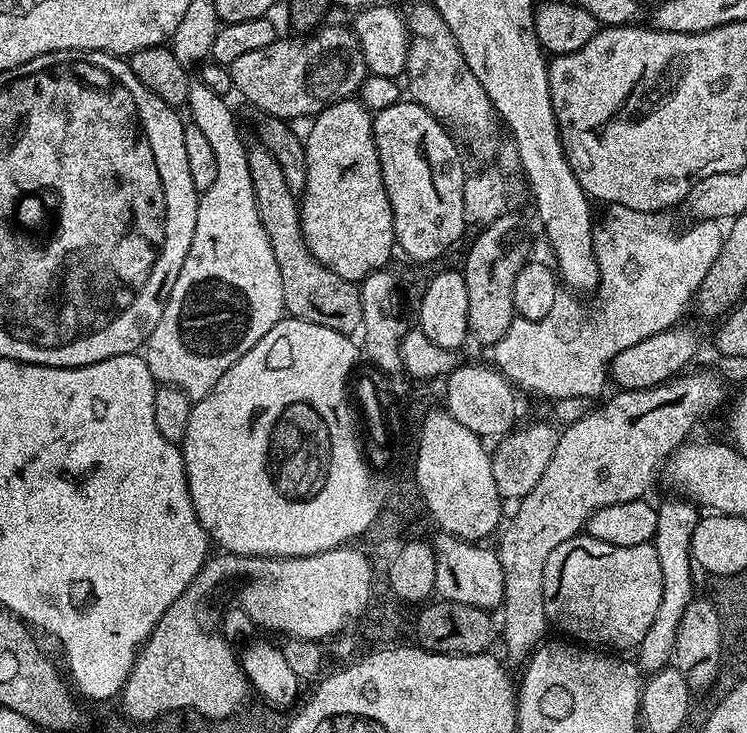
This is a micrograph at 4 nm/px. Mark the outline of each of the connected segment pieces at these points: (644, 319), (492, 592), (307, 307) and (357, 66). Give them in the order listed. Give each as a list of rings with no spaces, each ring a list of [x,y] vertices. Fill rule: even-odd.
[[[617,204],[607,205],[603,209],[604,217],[599,217],[598,223],[592,230],[592,249],[596,255],[598,262],[598,270],[600,271],[600,287],[598,289],[598,297],[600,296],[600,305],[596,308],[596,313],[593,316],[587,316],[584,313],[584,308],[579,304],[575,295],[569,294],[567,291],[557,291],[554,298],[554,307],[550,310],[550,314],[546,314],[546,318],[541,320],[521,320],[519,318],[512,321],[510,330],[506,339],[498,341],[491,345],[490,357],[491,363],[503,372],[504,377],[512,381],[517,389],[525,388],[528,392],[537,392],[540,396],[548,396],[549,401],[554,401],[562,398],[578,398],[579,396],[595,396],[601,395],[600,391],[604,387],[609,387],[610,384],[610,365],[612,359],[618,354],[622,354],[622,350],[634,346],[637,342],[642,342],[642,338],[650,338],[659,332],[667,332],[673,326],[679,325],[680,320],[684,316],[684,311],[690,308],[690,305],[695,301],[696,291],[702,286],[702,278],[706,278],[706,274],[710,270],[710,266],[714,266],[714,258],[718,258],[718,254],[724,245],[724,237],[726,228],[719,220],[702,220],[695,226],[696,228],[684,228],[681,232],[675,232],[672,229],[672,224],[667,220],[667,215],[664,212],[639,212],[638,210],[630,210],[630,206],[618,206]]]
[[[440,534],[434,540],[436,550],[436,592],[445,600],[473,604],[479,608],[496,610],[504,602],[504,575],[499,555],[488,546],[459,540],[456,536]]]
[[[253,147],[248,154],[250,162],[250,178],[254,182],[254,194],[258,206],[258,218],[262,218],[262,226],[266,230],[266,238],[270,242],[270,250],[274,250],[274,262],[278,262],[278,274],[282,274],[282,298],[284,299],[284,311],[289,317],[306,322],[314,322],[318,326],[326,326],[335,332],[352,334],[363,325],[362,298],[359,287],[353,281],[334,274],[308,248],[304,241],[302,226],[300,225],[300,206],[298,198],[290,194],[290,186],[286,186],[286,174],[282,174],[282,166],[278,166],[276,159],[263,147]]]
[[[336,24],[330,25],[329,28],[322,27],[317,27],[311,33],[312,40],[277,38],[270,42],[270,46],[262,46],[262,50],[242,54],[242,58],[238,58],[238,62],[230,68],[235,91],[256,92],[256,104],[264,111],[265,117],[273,116],[289,122],[297,122],[296,120],[302,119],[303,116],[315,118],[329,104],[353,99],[359,93],[365,78],[370,75],[366,58],[362,54],[362,46],[351,27],[339,28]]]

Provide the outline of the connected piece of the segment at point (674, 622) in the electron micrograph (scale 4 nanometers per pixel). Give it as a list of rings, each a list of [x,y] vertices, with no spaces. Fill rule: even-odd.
[[[687,498],[668,500],[656,508],[658,514],[658,530],[652,545],[656,548],[658,562],[662,566],[662,602],[658,606],[658,614],[654,614],[654,622],[650,630],[646,630],[646,638],[638,645],[638,667],[641,673],[651,674],[669,667],[676,647],[678,626],[682,622],[682,614],[686,606],[694,599],[692,592],[692,572],[694,561],[690,551],[694,526],[698,519],[697,505]]]

